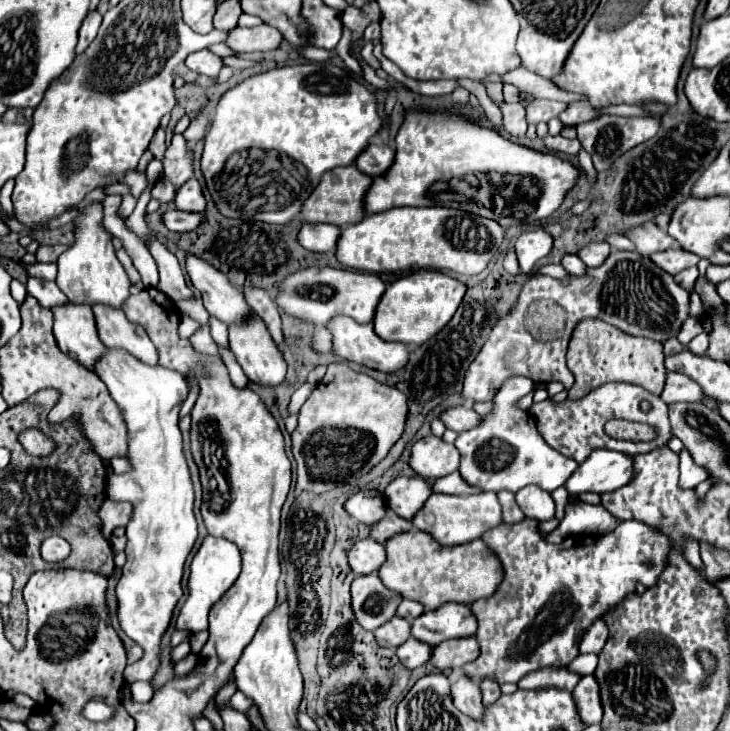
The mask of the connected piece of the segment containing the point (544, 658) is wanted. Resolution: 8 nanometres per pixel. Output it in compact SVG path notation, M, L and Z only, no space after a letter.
M525 518L517 524L499 524L497 528L485 532L483 540L491 544L491 550L499 556L505 568L505 580L497 592L489 598L477 600L471 604L473 614L477 616L477 640L481 642L481 656L461 668L461 672L473 682L485 678L495 680L497 684L519 682L525 674L541 670L547 666L567 666L577 652L577 636L581 636L583 616L585 628L593 624L603 612L619 604L627 594L635 592L637 582L645 588L653 586L659 578L659 572L665 568L669 542L659 530L643 526L637 520L621 522L613 532L605 536L569 536L561 544L549 544L543 540L537 528L537 520Z

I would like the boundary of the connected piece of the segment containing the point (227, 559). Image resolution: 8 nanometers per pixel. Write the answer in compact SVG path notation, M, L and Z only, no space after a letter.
M207 536L193 556L191 562L191 576L189 576L189 598L181 608L181 614L177 618L177 628L179 630L191 630L193 634L199 630L207 630L207 614L211 606L233 586L241 572L241 554L239 548L225 540L225 538L215 538Z

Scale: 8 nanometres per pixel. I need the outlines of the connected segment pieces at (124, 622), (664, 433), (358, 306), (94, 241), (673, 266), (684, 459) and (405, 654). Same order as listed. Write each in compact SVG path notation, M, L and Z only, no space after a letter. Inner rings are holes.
M107 348L107 352L95 364L97 376L109 388L111 398L123 410L123 418L129 428L129 460L133 470L127 474L113 474L109 476L109 498L115 501L131 502L135 506L133 518L127 524L127 562L123 566L123 576L117 584L117 600L119 600L119 624L135 644L143 648L143 657L132 665L127 665L123 676L125 682L130 684L135 681L150 681L157 674L159 668L159 652L161 652L161 638L169 628L173 610L183 596L183 564L189 556L195 540L197 540L197 520L193 514L193 484L189 478L189 468L183 456L181 446L181 430L177 426L177 414L181 404L187 398L187 384L185 378L169 368L159 364L151 366L129 354L121 348Z
M605 384L601 388L595 388L593 392L589 392L587 396L579 398L579 400L563 400L563 402L553 402L551 398L547 398L545 402L533 404L529 408L531 416L537 422L537 430L543 436L543 440L563 452L565 456L577 460L577 462L585 462L589 452L597 450L597 448L607 448L607 450L617 450L617 452L625 452L629 456L635 454L645 454L651 452L655 448L665 446L671 440L671 426L669 426L669 416L667 416L667 404L657 396L651 394L649 390L641 388L641 386L633 386L633 384ZM641 400L649 400L651 402L651 412L641 412L639 410L639 402ZM611 418L625 418L625 420L635 420L635 422L647 422L653 424L659 430L659 436L651 442L617 442L613 438L609 438L603 430L603 424Z
M305 268L287 276L281 284L281 290L275 296L277 306L281 306L287 314L297 316L309 324L325 326L333 316L349 316L359 324L371 322L377 302L385 292L385 284L377 274L345 270L345 268Z
M93 202L79 210L79 216L73 220L75 226L75 244L69 246L57 260L57 286L61 292L77 304L109 304L121 308L125 298L129 296L131 282L121 262L115 256L115 248L111 244L111 234L103 226L103 206L101 202Z
M669 248L663 252L655 252L649 256L659 268L663 268L665 272L669 272L671 276L689 268L689 266L697 266L697 262L701 260L699 256L693 256L691 252L683 250L683 248Z
M687 450L681 452L681 486L683 488L695 488L699 482L707 480L709 474L705 472L705 468L697 466L691 458L691 454Z
M409 638L405 644L401 644L397 648L397 656L407 668L423 666L431 658L431 652L433 652L433 646L429 646L425 642L419 642L415 638Z

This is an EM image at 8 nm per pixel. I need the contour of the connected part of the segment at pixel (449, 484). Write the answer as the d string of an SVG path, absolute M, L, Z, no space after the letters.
M453 472L453 474L445 476L445 478L437 478L435 484L433 484L433 490L435 490L435 492L443 492L443 494L465 494L465 496L467 496L467 494L479 494L479 492L481 492L481 488L469 486L469 484L461 478L459 472Z

